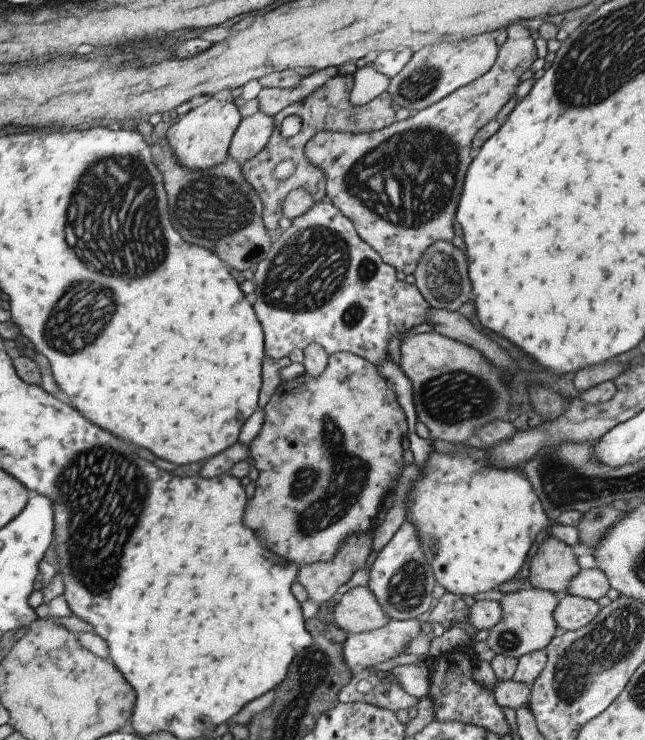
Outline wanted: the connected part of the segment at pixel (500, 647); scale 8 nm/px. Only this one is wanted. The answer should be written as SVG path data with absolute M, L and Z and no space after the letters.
M526 586L514 592L504 593L500 598L501 619L488 629L487 644L496 655L519 659L529 652L545 649L559 630L553 617L560 598L551 590Z

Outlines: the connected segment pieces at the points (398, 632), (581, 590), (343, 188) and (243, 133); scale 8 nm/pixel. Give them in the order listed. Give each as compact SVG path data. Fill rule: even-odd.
M390 619L386 626L361 633L347 633L343 659L352 674L401 655L422 630L418 619Z
M598 568L582 569L573 576L565 592L568 595L598 599L611 588L604 572Z
M516 22L516 26L510 26L506 32L507 39L498 49L492 68L484 76L455 90L428 108L419 110L415 116L394 121L390 126L371 133L322 131L310 137L305 144L307 159L325 174L326 199L352 221L358 236L398 272L413 274L428 247L438 240L452 240L452 212L456 214L466 168L470 168L470 162L476 155L471 142L476 133L488 121L496 119L500 109L516 95L520 76L530 70L530 65L538 58L535 40L527 28L518 26Z
M262 111L243 118L232 137L229 155L243 164L264 150L274 130L274 119Z

